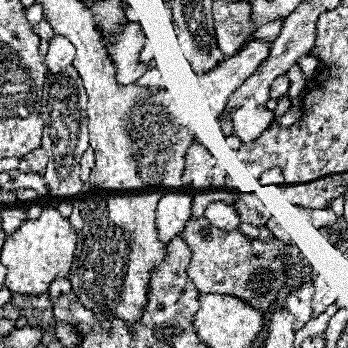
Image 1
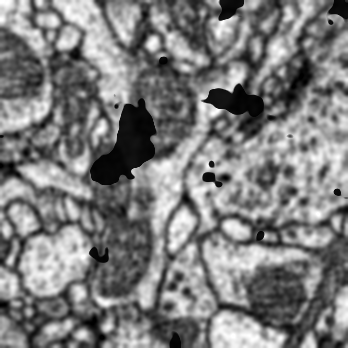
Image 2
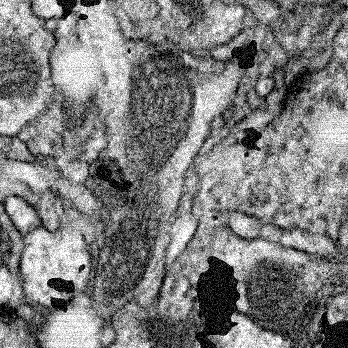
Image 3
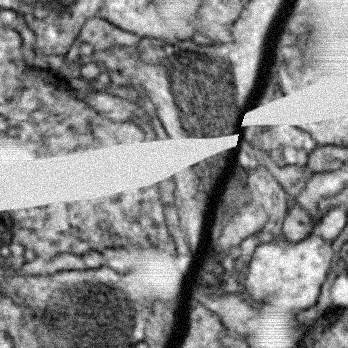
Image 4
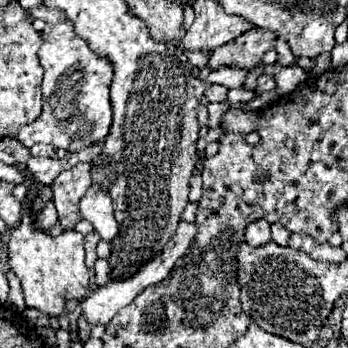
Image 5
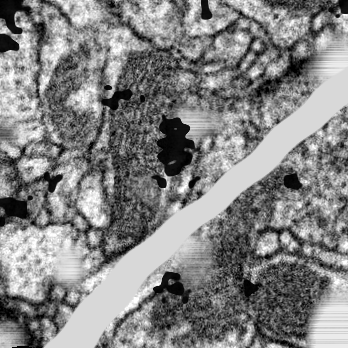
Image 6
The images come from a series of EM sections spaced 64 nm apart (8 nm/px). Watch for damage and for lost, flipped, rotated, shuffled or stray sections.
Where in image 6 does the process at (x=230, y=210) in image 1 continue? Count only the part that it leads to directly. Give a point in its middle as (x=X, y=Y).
(x=269, y=243)

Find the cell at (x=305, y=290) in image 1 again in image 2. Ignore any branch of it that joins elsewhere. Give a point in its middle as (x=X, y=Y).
(x=323, y=323)

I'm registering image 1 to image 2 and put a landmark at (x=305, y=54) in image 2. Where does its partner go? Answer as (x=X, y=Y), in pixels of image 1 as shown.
(x=323, y=50)

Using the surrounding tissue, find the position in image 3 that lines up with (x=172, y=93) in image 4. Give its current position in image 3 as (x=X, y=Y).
(x=191, y=104)

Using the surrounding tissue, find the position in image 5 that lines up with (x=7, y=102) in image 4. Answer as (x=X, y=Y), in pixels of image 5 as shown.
(x=346, y=114)

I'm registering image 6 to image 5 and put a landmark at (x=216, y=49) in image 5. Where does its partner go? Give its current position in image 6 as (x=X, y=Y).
(x=209, y=39)

